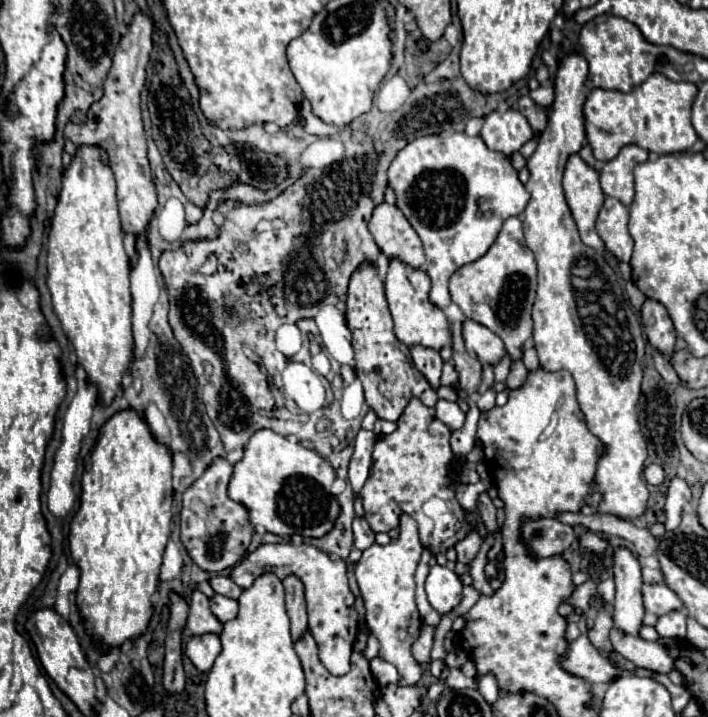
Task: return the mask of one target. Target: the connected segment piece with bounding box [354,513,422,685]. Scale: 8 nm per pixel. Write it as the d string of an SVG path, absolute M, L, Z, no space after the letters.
M406 513L400 515L398 531L398 537L390 539L388 545L374 543L368 549L364 549L354 573L366 607L366 625L370 627L372 635L376 635L376 639L380 641L380 657L396 665L402 677L400 685L414 685L422 675L420 665L414 661L410 653L410 645L418 639L422 627L420 613L414 601L414 571L420 561L422 543L418 537L416 521Z

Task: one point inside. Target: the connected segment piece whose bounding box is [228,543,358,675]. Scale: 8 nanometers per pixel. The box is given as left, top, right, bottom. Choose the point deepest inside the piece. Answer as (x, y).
(334, 623)

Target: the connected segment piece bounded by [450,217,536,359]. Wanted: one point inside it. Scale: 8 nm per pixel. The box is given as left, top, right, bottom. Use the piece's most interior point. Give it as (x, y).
(497, 290)

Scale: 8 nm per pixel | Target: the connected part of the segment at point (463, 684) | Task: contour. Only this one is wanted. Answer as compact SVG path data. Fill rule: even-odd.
M454 667L448 669L446 683L448 683L452 689L468 689L468 687L470 687L470 689L476 689L476 681L464 677L464 675L462 675L458 669L454 669Z

